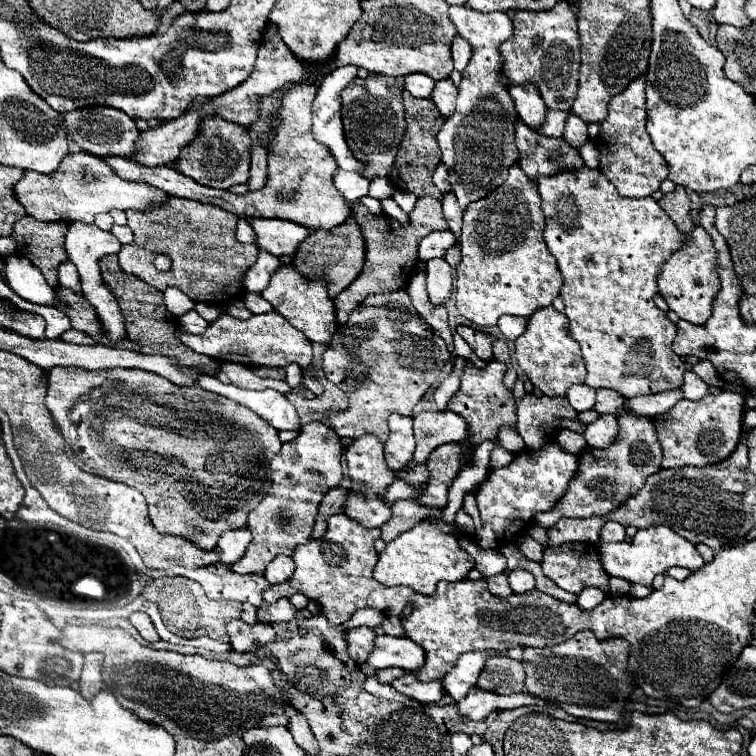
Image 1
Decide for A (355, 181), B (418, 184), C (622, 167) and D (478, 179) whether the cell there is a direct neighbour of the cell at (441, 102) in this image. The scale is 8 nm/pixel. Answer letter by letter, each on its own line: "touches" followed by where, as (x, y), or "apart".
A: apart
B: touches (437, 107)
C: apart
D: touches (456, 103)

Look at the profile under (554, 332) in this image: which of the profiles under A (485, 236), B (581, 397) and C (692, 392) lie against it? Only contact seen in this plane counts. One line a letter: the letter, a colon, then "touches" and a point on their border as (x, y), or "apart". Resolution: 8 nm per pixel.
A: touches (539, 309)
B: touches (571, 386)
C: apart

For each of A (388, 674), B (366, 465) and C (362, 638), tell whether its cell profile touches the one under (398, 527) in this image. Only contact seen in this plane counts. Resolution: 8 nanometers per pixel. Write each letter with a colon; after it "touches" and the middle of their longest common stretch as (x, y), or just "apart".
A: apart
B: touches (388, 518)
C: apart

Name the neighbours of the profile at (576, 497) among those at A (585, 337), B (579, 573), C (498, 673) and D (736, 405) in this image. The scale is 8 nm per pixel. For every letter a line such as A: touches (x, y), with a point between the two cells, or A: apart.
A: touches (613, 390)
B: apart
C: apart
D: touches (659, 441)

